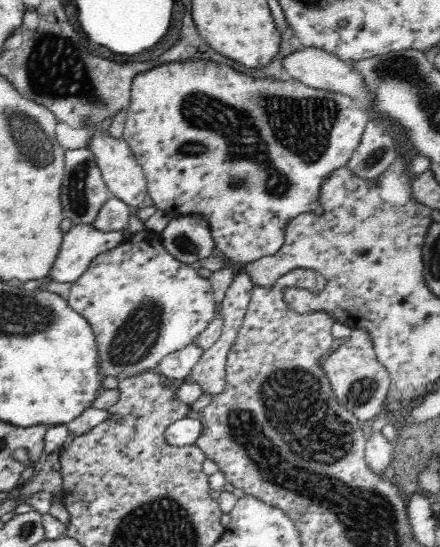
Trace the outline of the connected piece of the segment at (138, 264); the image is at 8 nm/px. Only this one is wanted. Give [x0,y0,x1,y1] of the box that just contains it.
[66,229,215,380]

